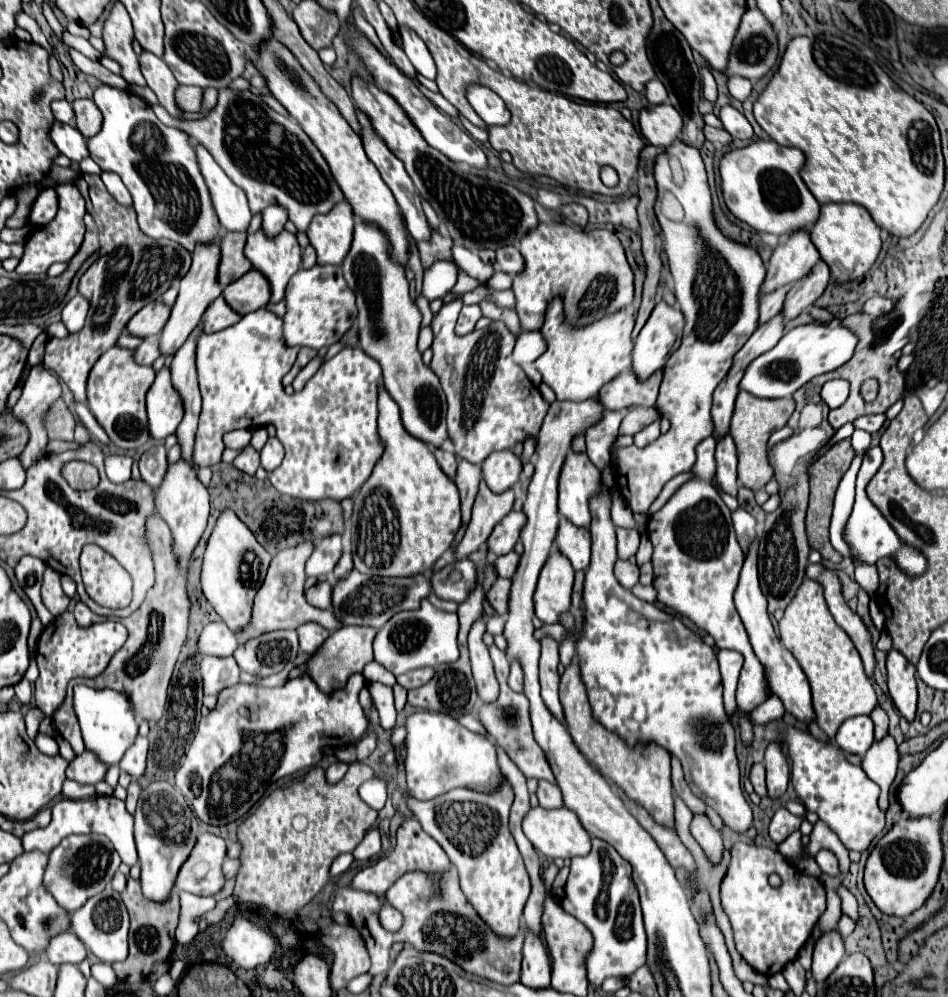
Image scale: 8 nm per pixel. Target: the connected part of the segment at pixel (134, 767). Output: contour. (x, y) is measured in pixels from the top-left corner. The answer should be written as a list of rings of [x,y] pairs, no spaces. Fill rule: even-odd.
[[[138,736],[134,746],[120,760],[120,770],[128,772],[132,778],[140,778],[146,772],[146,758],[148,758],[148,738]]]

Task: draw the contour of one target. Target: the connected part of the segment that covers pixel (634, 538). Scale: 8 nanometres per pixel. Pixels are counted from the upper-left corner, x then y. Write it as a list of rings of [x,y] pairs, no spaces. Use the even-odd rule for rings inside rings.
[[[618,528],[616,534],[618,534],[618,558],[628,560],[630,556],[636,554],[638,544],[640,544],[640,536],[638,536],[638,532],[624,530],[624,528]]]

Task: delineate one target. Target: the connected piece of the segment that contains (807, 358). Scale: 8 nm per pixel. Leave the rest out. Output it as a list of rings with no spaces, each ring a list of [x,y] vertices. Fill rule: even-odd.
[[[826,324],[796,326],[790,332],[786,332],[772,350],[758,356],[748,366],[748,372],[744,374],[740,388],[758,398],[792,396],[798,388],[802,388],[814,376],[820,376],[824,372],[836,370],[842,364],[846,364],[852,358],[856,344],[858,344],[858,338],[844,326],[826,326]]]

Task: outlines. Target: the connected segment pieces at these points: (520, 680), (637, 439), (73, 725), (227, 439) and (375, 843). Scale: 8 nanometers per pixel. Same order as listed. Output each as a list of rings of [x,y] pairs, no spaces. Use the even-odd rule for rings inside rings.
[[[518,660],[512,662],[508,684],[510,684],[510,688],[516,690],[516,692],[522,692],[522,690],[524,690],[524,670],[522,670],[522,664],[520,664]]]
[[[654,422],[654,424],[650,424],[650,426],[644,428],[644,430],[640,430],[640,432],[634,436],[634,444],[636,444],[638,448],[644,448],[646,444],[652,444],[658,436],[660,436],[660,424]]]
[[[68,690],[66,702],[56,710],[56,728],[60,732],[60,736],[64,736],[76,754],[84,752],[84,740],[82,740],[82,732],[80,732],[80,724],[72,706],[72,690]]]
[[[242,428],[242,430],[232,430],[228,432],[228,436],[224,436],[224,444],[226,448],[234,448],[234,450],[242,450],[250,444],[250,430]]]
[[[372,828],[364,840],[358,844],[358,848],[352,852],[356,860],[368,860],[372,856],[376,856],[382,848],[382,836],[380,836],[380,830],[378,828]]]

